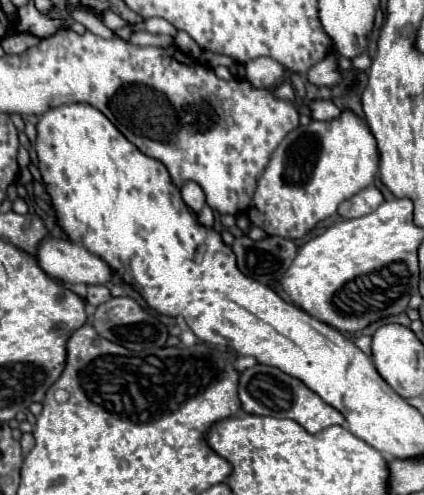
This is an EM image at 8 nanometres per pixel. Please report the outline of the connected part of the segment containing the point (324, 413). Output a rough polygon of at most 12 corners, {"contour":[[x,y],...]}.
{"contour":[[255,364],[239,380],[245,412],[291,418],[311,434],[345,426],[301,380]]}

